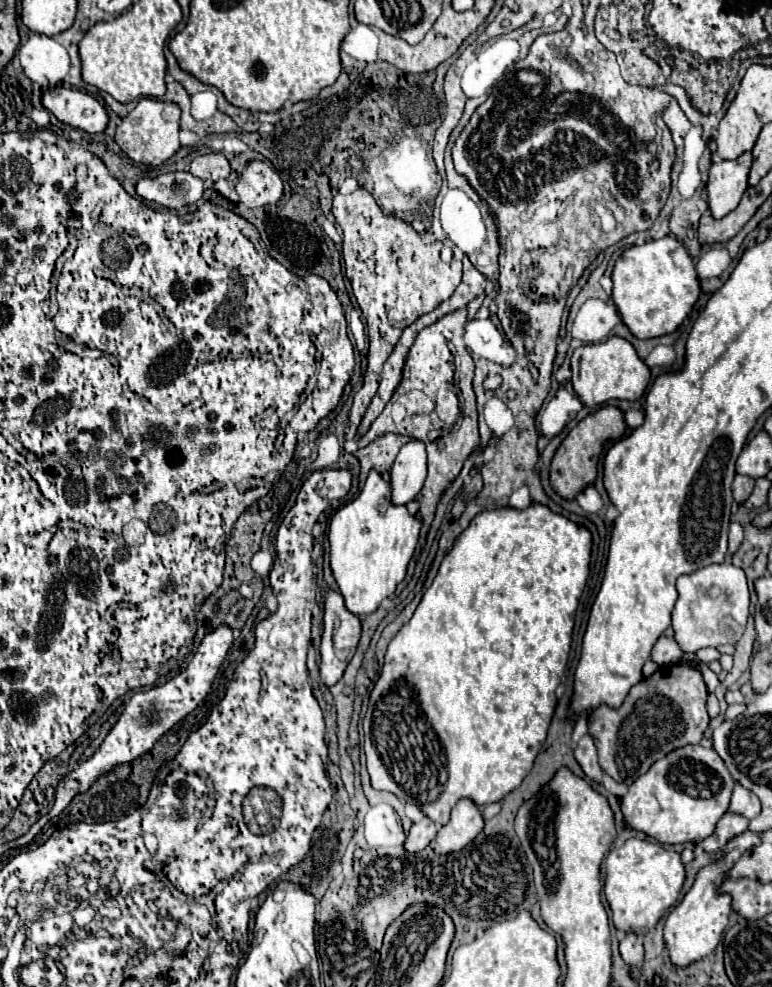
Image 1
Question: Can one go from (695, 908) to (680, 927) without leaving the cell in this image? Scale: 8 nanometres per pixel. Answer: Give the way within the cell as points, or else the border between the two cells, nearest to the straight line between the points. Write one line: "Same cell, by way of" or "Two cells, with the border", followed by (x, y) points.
Same cell, by way of (686, 918)

